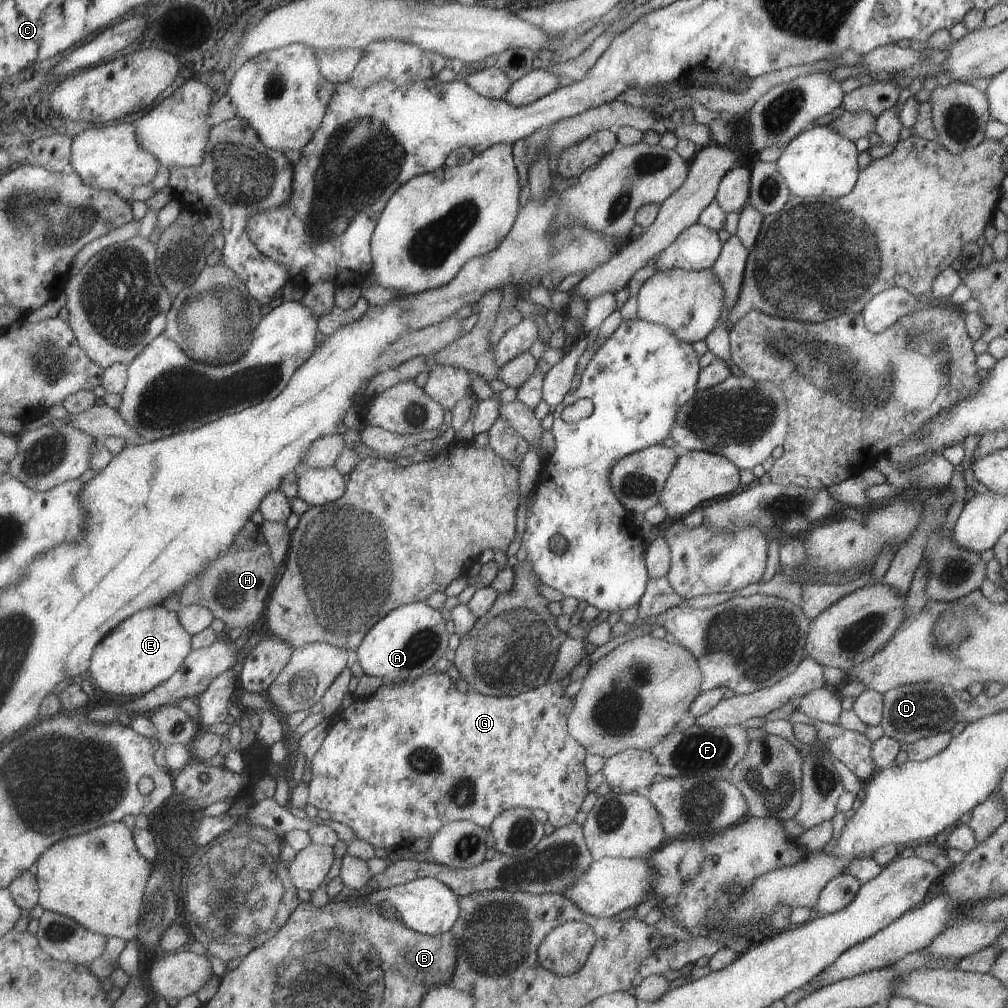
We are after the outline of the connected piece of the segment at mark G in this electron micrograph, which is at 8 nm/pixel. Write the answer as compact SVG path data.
M431 670L418 679L401 681L400 683L380 686L371 698L357 699L333 716L326 737L318 748L311 762L311 778L308 782L309 802L318 809L331 813L334 821L343 823L351 828L356 837L365 840L373 847L384 849L409 848L417 839L431 842L441 829L453 821L465 819L476 822L482 827L491 829L493 821L507 809L523 807L533 810L541 808L547 813L547 820L556 829L568 825L575 814L579 812L581 800L587 794L587 772L583 768L585 749L572 737L568 730L568 714L572 712L573 699L565 694L565 687L560 681L549 681L535 690L520 694L516 697L490 697L477 690L469 689L461 692L453 678L446 671Z

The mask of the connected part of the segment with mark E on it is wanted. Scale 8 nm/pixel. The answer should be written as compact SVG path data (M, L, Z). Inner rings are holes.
M166 604L145 608L137 611L132 617L124 620L100 645L97 654L92 658L92 666L88 676L93 685L109 694L119 696L141 696L153 690L156 686L167 682L184 664L192 653L192 638L194 635L183 626L177 607L170 609Z

